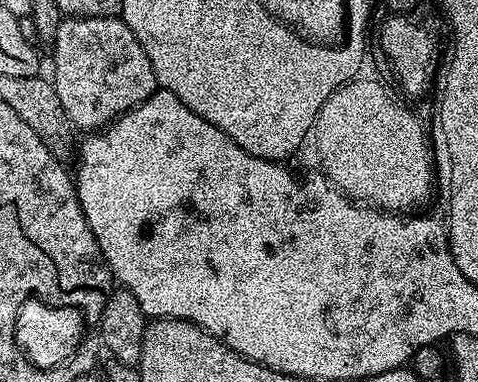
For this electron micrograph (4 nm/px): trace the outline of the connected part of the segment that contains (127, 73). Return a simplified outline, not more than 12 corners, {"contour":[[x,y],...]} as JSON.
{"contour":[[64,17],[51,81],[93,132],[158,89],[122,17]]}

